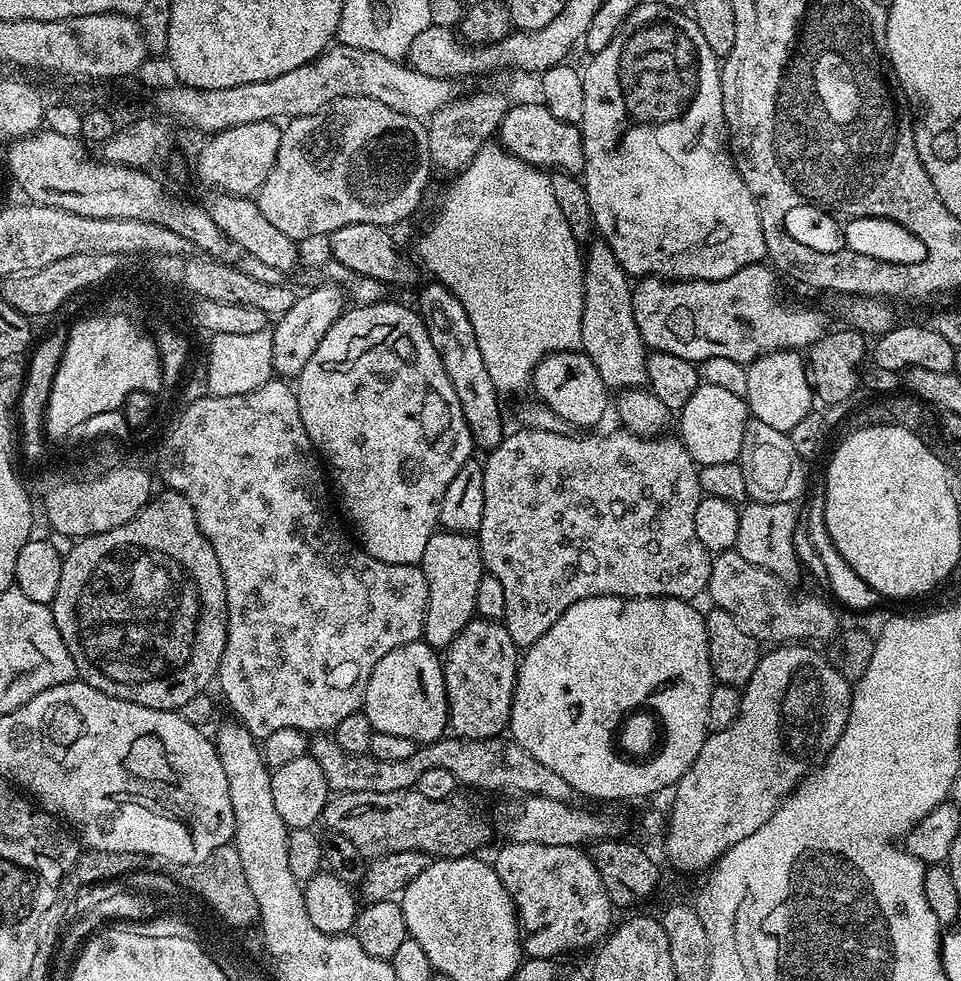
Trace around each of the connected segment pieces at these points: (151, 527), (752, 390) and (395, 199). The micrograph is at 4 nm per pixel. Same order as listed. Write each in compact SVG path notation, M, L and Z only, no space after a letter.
M164 490L161 496L160 493L153 495L147 506L130 522L114 530L106 530L102 534L81 536L73 544L76 545L69 552L63 553L62 579L58 582L58 594L54 594L50 607L54 622L58 626L58 634L62 634L62 642L66 642L70 658L74 658L77 677L94 686L94 690L102 690L102 694L110 694L114 698L122 698L126 702L134 702L138 706L163 712L177 711L186 706L190 698L205 691L209 687L207 684L217 679L222 650L226 646L226 582L222 578L222 566L218 566L218 554L214 554L214 546L210 546L210 542L196 524L194 506L190 506L187 498L177 492Z
M799 351L767 352L747 365L745 372L748 373L744 376L742 395L753 417L774 426L776 430L791 433L792 428L798 426L808 412L813 411L813 386L805 357Z
M342 98L335 100L329 108L322 112L296 116L293 120L283 125L280 141L278 142L278 158L274 158L274 166L270 174L266 174L266 182L262 182L260 191L255 193L254 199L262 214L282 234L295 237L303 242L311 236L327 237L334 230L342 230L342 226L354 226L355 224L382 224L393 226L400 224L420 204L424 196L424 187L428 184L428 175L434 172L434 165L430 158L430 142L428 141L427 127L421 121L414 119L410 114L404 114L398 110L392 110L386 106L386 102L378 102L374 98Z

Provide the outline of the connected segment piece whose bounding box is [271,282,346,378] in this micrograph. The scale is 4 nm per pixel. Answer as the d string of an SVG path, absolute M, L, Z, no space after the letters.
M324 282L321 288L312 288L305 296L297 295L293 299L290 310L275 321L272 333L272 371L280 378L299 378L302 370L306 370L306 362L318 350L318 342L326 338L326 330L334 326L346 308L346 293L342 287L331 282Z

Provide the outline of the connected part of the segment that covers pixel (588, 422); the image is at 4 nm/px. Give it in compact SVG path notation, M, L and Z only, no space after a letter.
M582 350L549 352L536 363L530 381L536 387L539 399L554 413L561 415L573 429L592 430L596 423L610 412L610 390L598 374L598 366Z

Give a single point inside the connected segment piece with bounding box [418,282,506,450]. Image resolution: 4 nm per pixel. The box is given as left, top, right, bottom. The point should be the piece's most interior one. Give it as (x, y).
(445, 319)

